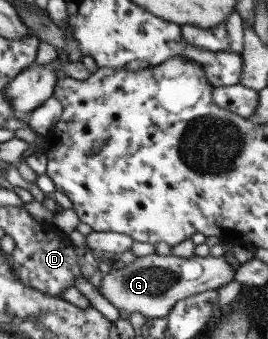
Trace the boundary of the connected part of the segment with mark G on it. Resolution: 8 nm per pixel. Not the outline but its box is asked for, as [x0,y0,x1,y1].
[100,253,235,318]

